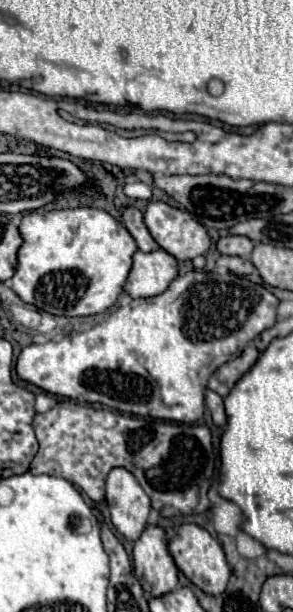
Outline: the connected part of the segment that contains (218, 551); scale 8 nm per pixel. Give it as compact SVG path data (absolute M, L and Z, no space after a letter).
M182 523L178 533L170 539L168 543L170 553L178 565L178 569L198 587L202 587L204 593L208 595L220 595L226 589L228 577L230 577L230 567L226 563L224 557L224 549L222 545L202 527L198 527L196 523Z

